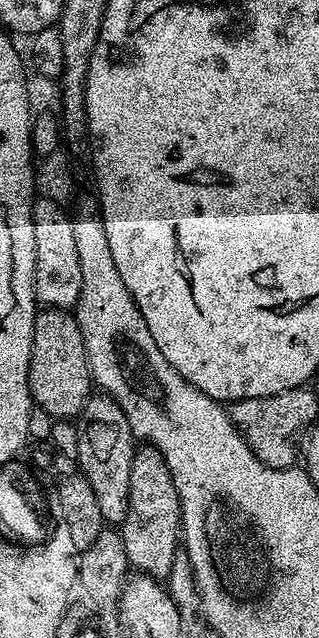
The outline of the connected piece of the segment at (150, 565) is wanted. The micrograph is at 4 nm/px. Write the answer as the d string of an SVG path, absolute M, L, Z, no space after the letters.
M137 449L132 457L128 511L118 529L122 536L122 544L126 544L129 567L141 575L148 575L157 580L167 579L182 538L180 497L166 464L155 449Z

